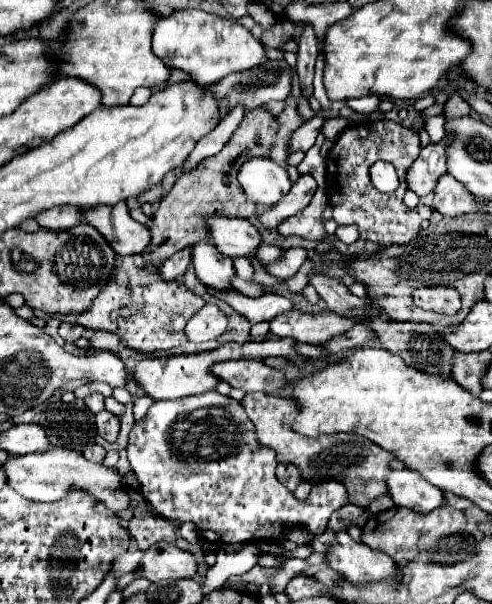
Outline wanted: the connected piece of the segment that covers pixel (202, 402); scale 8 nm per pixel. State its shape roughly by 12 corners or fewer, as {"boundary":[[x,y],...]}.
{"boundary":[[154,401],[128,437],[144,499],[210,543],[326,531],[298,501],[244,407]]}

